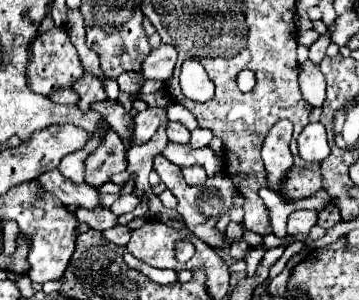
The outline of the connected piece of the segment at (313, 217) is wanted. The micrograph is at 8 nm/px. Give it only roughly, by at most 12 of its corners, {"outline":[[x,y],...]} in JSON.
{"outline":[[295,210],[287,220],[287,236],[303,242],[317,224],[317,210]]}

